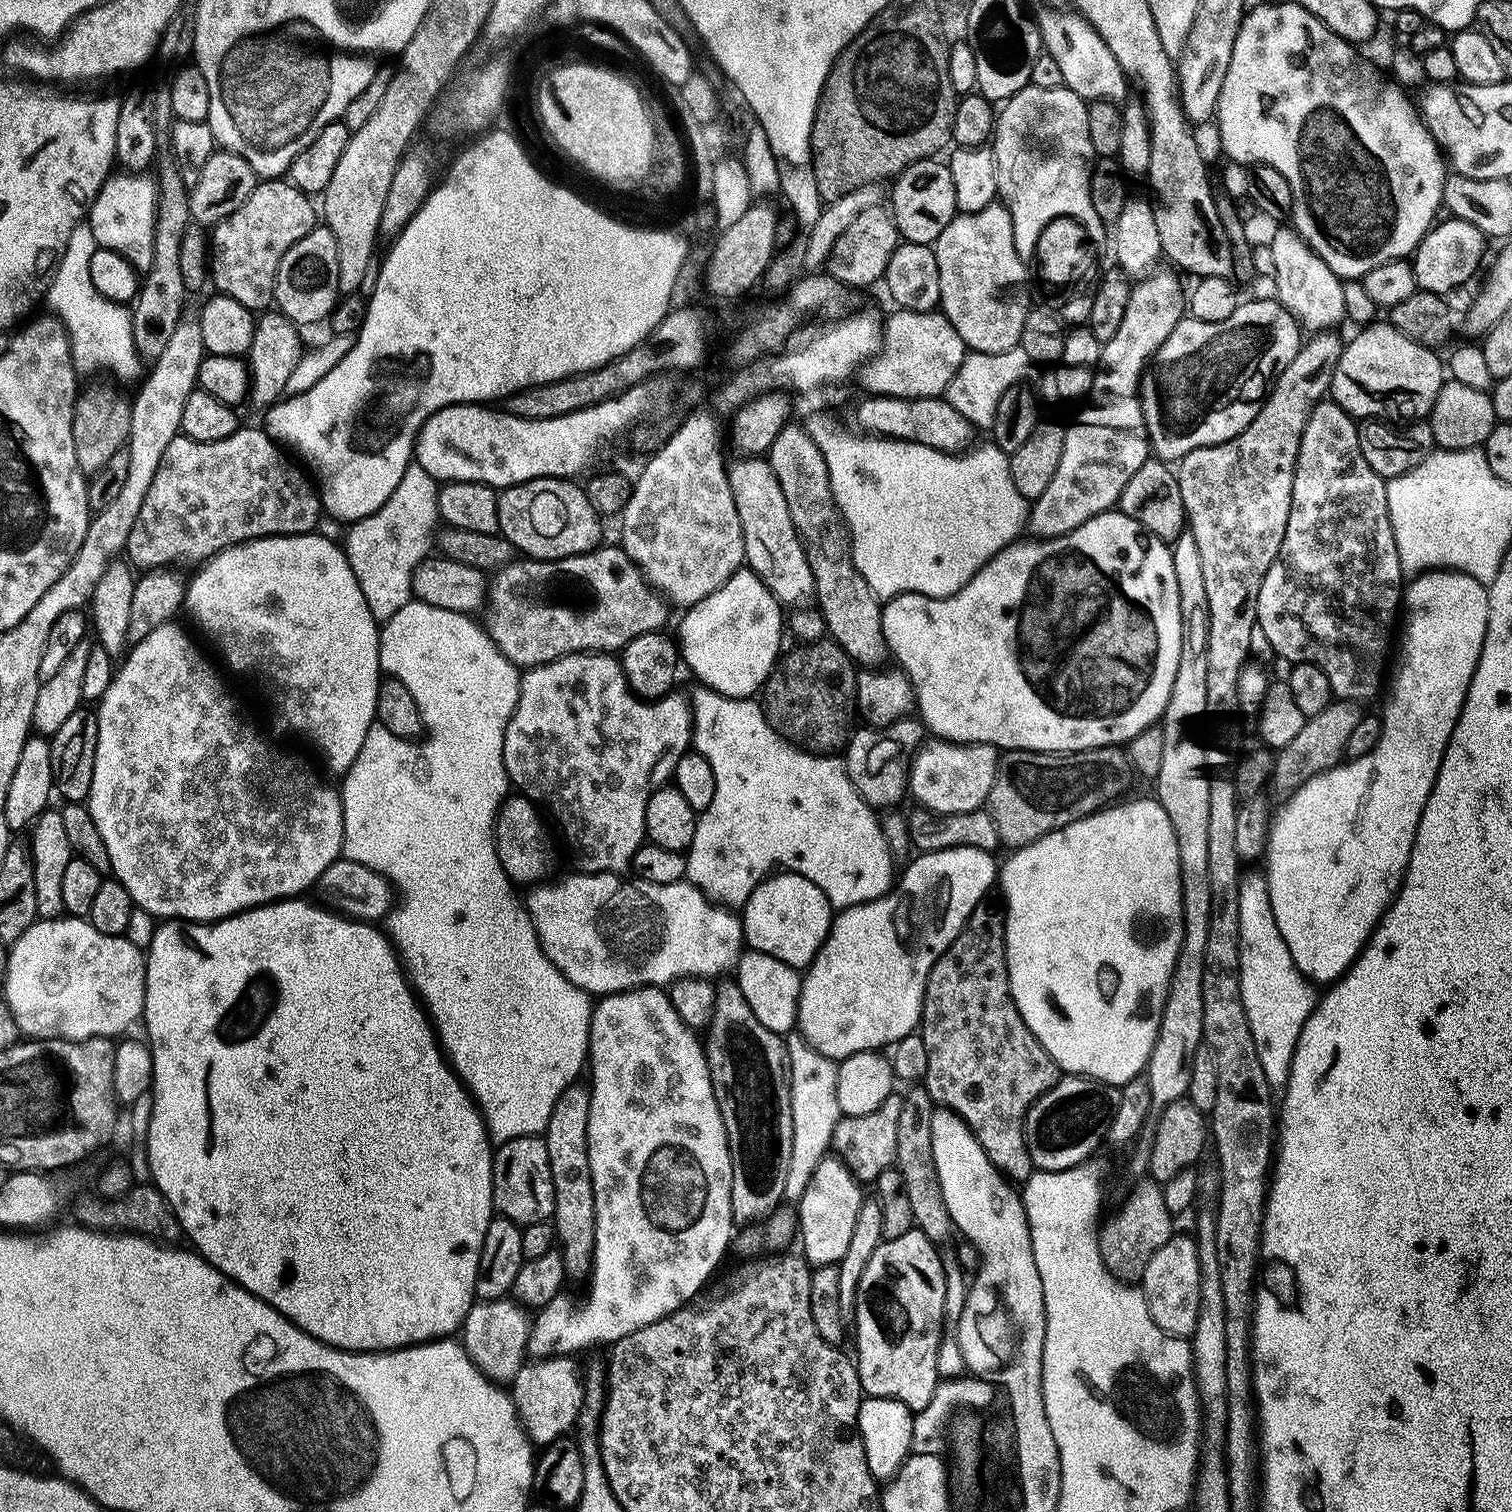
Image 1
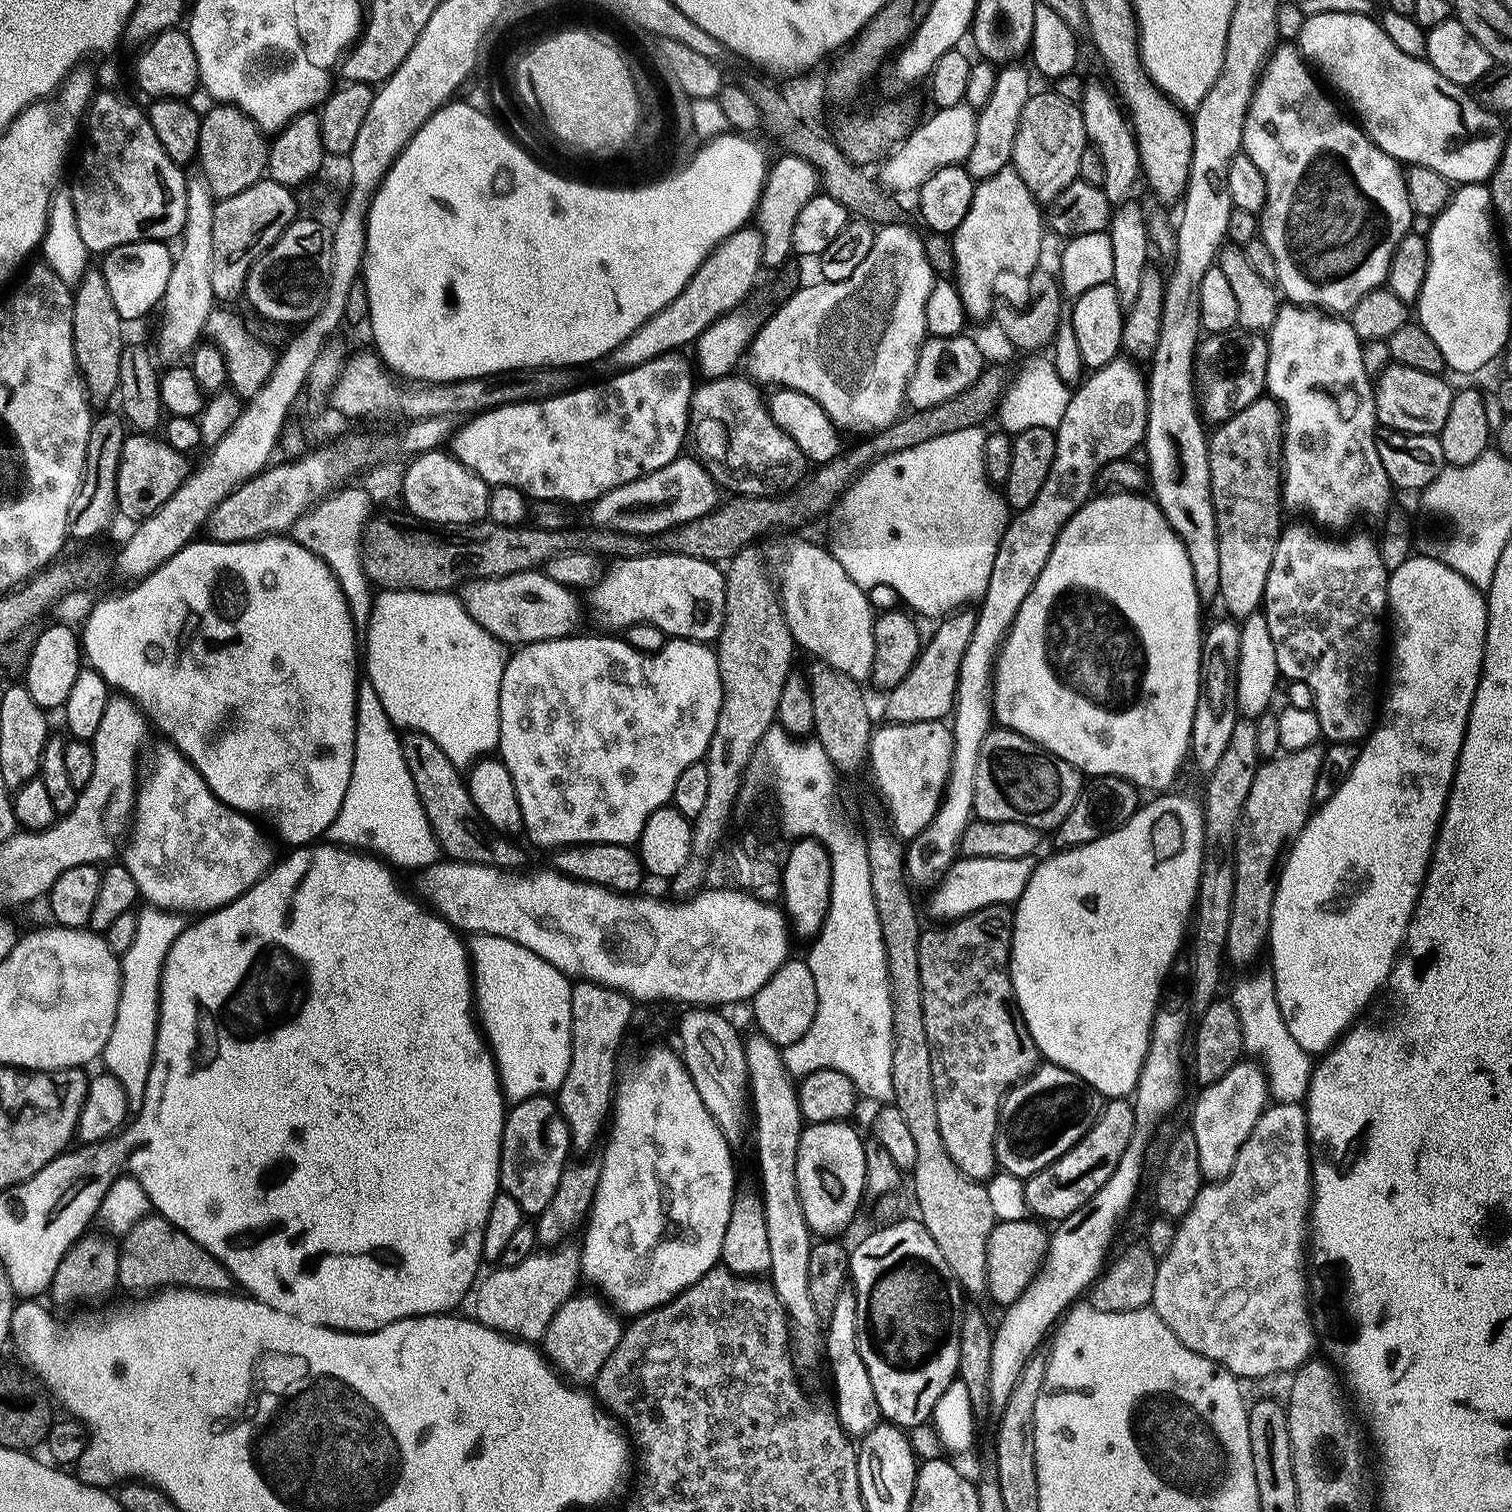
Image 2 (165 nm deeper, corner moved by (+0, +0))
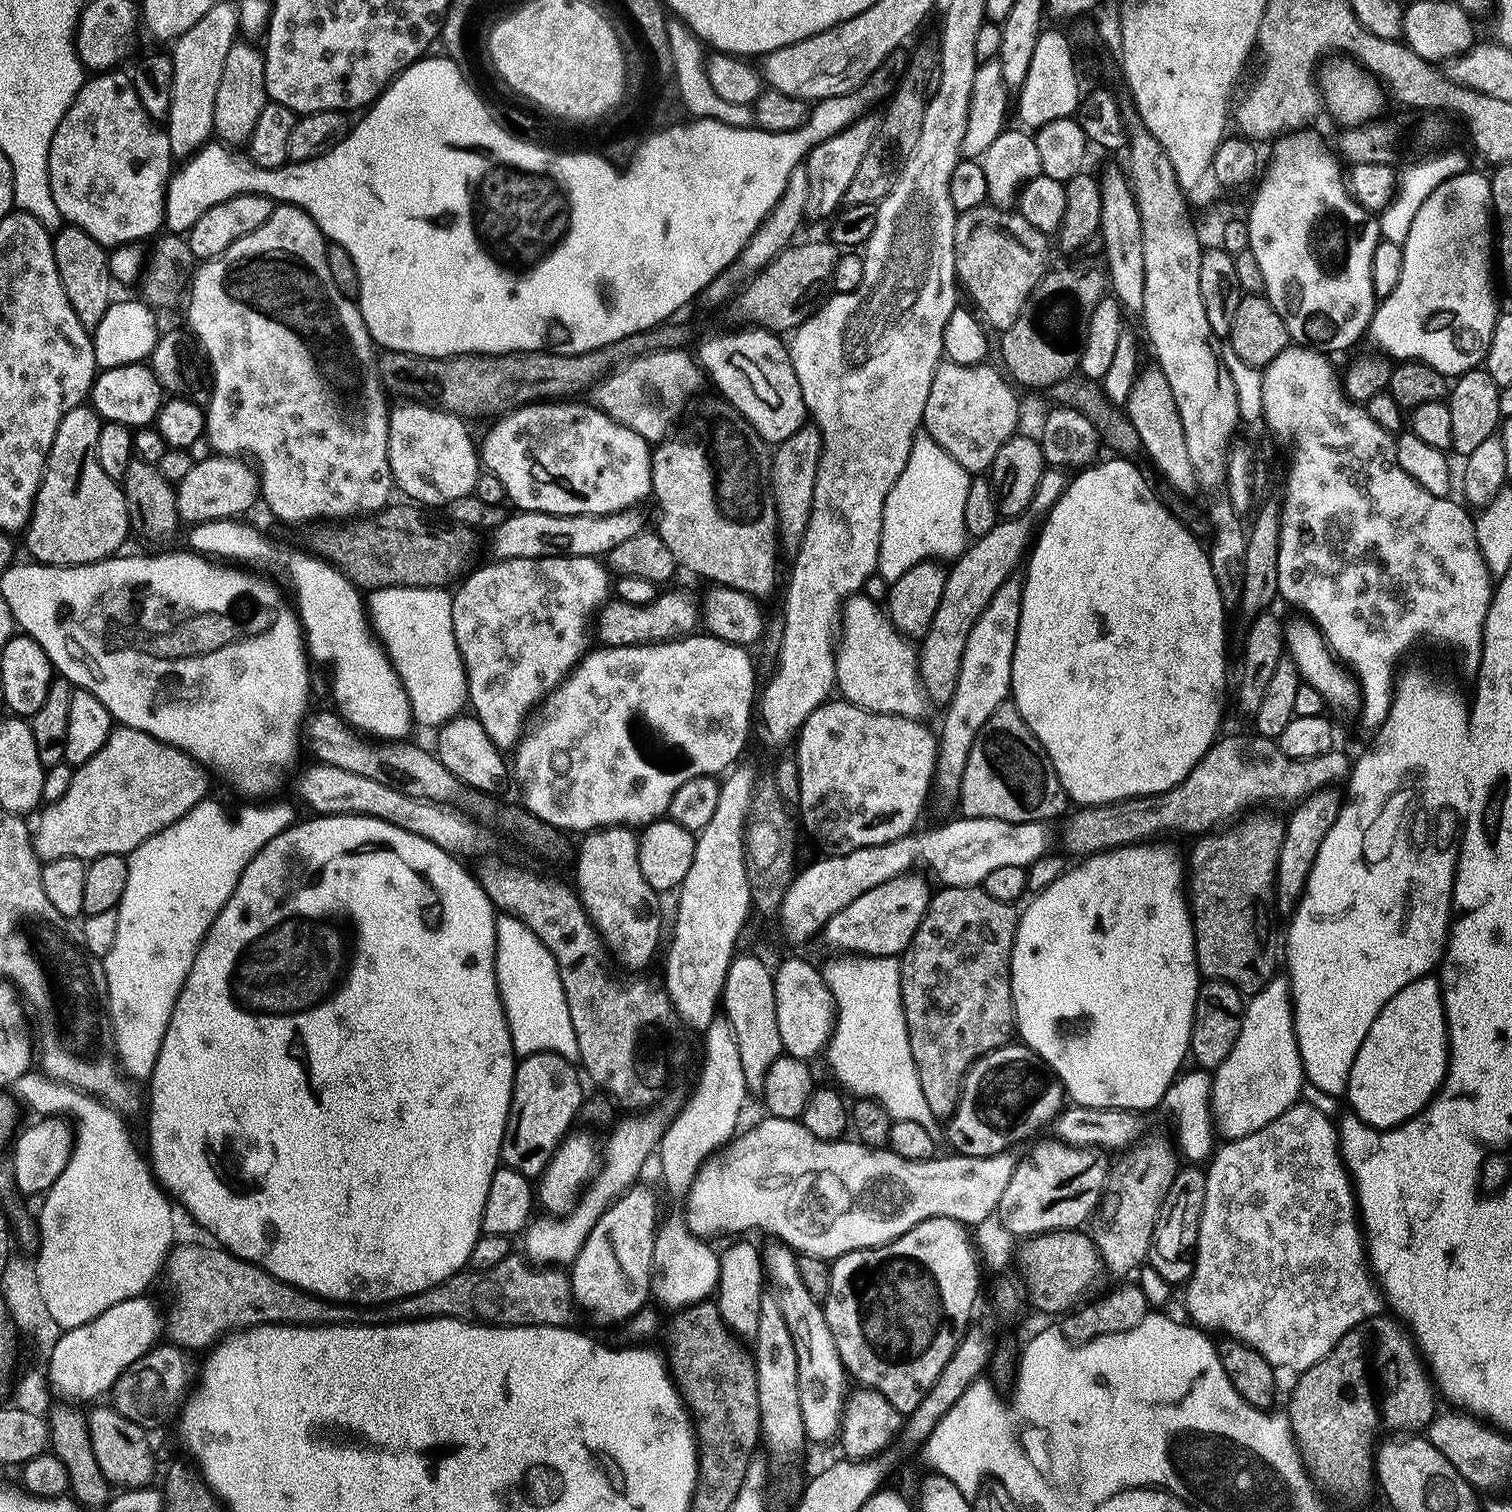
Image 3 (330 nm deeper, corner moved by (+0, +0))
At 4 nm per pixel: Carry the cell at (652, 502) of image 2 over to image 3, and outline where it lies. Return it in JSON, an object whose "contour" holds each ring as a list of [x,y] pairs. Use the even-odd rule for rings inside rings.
{"contour":[[[636,510],[623,512],[605,512],[598,516],[574,514],[573,516],[555,516],[545,512],[513,511],[508,520],[491,533],[492,548],[497,557],[506,560],[534,558],[535,556],[595,556],[603,557],[614,546],[634,538],[634,534],[645,531],[646,524]]]}

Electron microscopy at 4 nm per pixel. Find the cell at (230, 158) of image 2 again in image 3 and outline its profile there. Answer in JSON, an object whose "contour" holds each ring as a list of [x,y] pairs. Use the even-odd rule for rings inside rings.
{"contour":[[[241,42],[233,44],[226,55],[225,69],[218,85],[214,101],[213,133],[215,139],[225,146],[242,146],[251,141],[265,104],[269,103],[268,91],[264,89],[264,57],[260,52],[247,48]]]}

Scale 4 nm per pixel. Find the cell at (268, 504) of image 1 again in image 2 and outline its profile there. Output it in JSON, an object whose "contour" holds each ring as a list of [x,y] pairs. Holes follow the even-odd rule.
{"contour":[[[128,434],[124,437],[116,475],[116,507],[119,515],[124,515],[131,522],[139,522],[157,512],[190,475],[189,457],[183,452],[176,452],[163,439],[156,438],[152,434]]]}

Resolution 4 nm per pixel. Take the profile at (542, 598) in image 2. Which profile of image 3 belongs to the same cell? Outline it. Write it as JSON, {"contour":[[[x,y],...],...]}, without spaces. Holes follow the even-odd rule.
{"contour":[[[661,591],[649,604],[631,604],[612,598],[599,609],[594,620],[594,632],[600,635],[599,643],[604,646],[618,644],[654,644],[691,633],[698,624],[698,608],[688,596],[680,592]]]}

